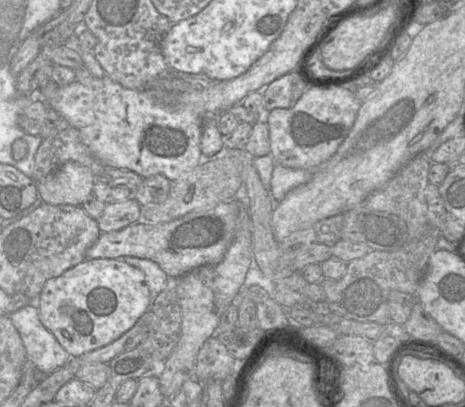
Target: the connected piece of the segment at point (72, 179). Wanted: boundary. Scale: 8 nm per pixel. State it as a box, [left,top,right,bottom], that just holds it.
[37,162,97,206]

